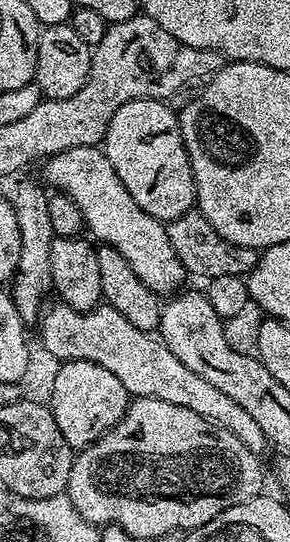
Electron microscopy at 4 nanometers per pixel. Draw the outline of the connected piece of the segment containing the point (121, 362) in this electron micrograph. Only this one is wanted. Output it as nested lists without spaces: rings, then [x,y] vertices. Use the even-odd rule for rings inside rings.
[[[55,303],[55,306],[51,310],[49,309],[41,317],[43,349],[49,356],[56,357],[56,362],[88,361],[97,363],[101,367],[105,367],[105,371],[113,371],[113,375],[117,375],[117,379],[121,379],[121,387],[125,387],[125,391],[132,398],[165,399],[165,403],[173,403],[177,407],[189,407],[189,411],[197,411],[197,415],[201,415],[207,421],[212,421],[220,429],[227,429],[233,435],[237,435],[237,439],[241,439],[241,443],[245,447],[249,447],[251,453],[259,455],[262,454],[262,449],[268,448],[267,437],[263,434],[263,429],[257,427],[253,415],[249,415],[249,411],[245,411],[245,407],[241,407],[241,403],[229,399],[229,395],[225,395],[225,391],[213,387],[213,383],[209,383],[209,379],[201,379],[201,375],[189,371],[189,367],[185,367],[185,363],[181,363],[181,359],[177,359],[177,355],[173,355],[173,351],[169,351],[169,347],[164,345],[158,336],[145,331],[137,331],[137,327],[133,327],[133,323],[127,322],[120,313],[113,311],[111,305],[103,303],[99,308],[91,309],[87,313],[73,311],[73,307],[62,303]]]

